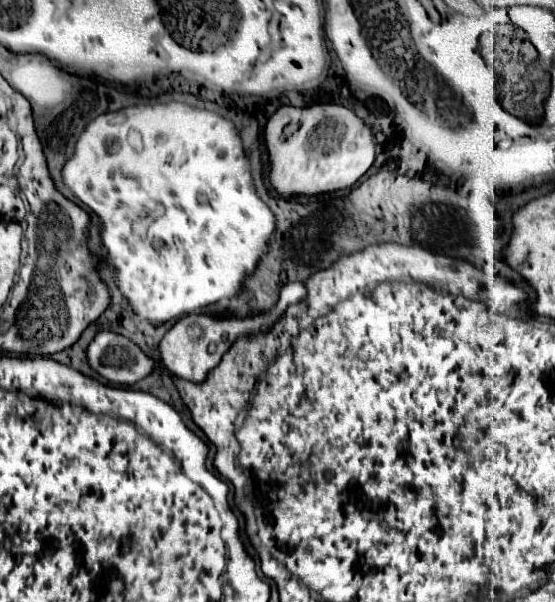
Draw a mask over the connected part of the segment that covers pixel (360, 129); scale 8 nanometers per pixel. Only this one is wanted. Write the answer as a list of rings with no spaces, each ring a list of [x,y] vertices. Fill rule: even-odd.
[[[335,103],[279,107],[265,125],[265,141],[271,155],[271,183],[281,197],[317,195],[351,187],[375,161],[371,127],[351,109]],[[311,137],[319,137],[319,155],[311,149]]]

